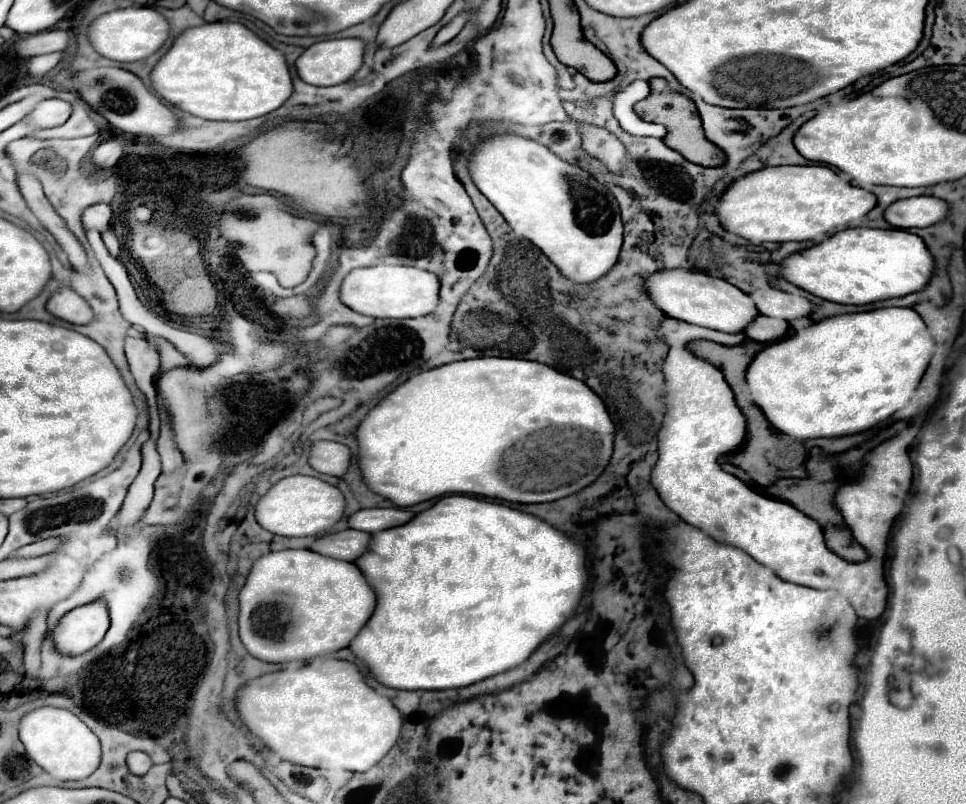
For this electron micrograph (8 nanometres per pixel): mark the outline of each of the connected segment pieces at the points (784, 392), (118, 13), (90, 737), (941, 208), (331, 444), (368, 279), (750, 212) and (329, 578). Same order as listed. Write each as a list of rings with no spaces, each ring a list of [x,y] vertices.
[[[883,307],[865,313],[845,313],[821,319],[791,337],[761,349],[745,373],[751,397],[767,421],[793,439],[843,437],[871,429],[907,405],[933,355],[933,337],[913,309]]]
[[[127,7],[99,15],[87,27],[87,39],[91,47],[113,61],[139,61],[155,53],[169,37],[169,25],[165,17],[151,7]]]
[[[39,707],[25,713],[19,721],[19,739],[29,759],[43,767],[51,777],[61,781],[89,777],[101,761],[101,745],[93,731],[71,711],[57,707]]]
[[[909,197],[891,203],[883,217],[889,225],[899,229],[929,227],[947,217],[947,205],[937,197]]]
[[[315,441],[309,449],[309,465],[327,475],[341,477],[351,461],[351,451],[335,441]]]
[[[373,265],[353,269],[341,281],[339,289],[339,299],[349,309],[369,317],[393,317],[393,319],[423,317],[431,313],[437,305],[437,297],[439,297],[439,281],[433,273],[417,267],[399,267],[399,265]]]
[[[823,165],[763,167],[735,179],[719,197],[715,217],[721,227],[753,245],[771,241],[823,241],[845,227],[855,227],[875,207],[875,195],[849,185]]]
[[[289,549],[267,553],[259,557],[239,591],[239,637],[245,649],[267,663],[285,663],[285,661],[307,661],[325,653],[345,649],[349,639],[359,633],[359,625],[367,621],[373,611],[373,589],[369,589],[361,571],[347,561],[331,559],[309,549]]]

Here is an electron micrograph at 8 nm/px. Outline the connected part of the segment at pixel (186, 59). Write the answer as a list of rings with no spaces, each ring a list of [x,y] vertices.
[[[231,21],[203,23],[199,27],[185,29],[167,49],[167,53],[157,61],[157,65],[151,69],[149,77],[153,91],[169,105],[185,113],[191,113],[195,117],[213,119],[213,121],[245,121],[267,115],[277,107],[281,107],[293,91],[291,75],[283,53],[261,41],[245,25]]]

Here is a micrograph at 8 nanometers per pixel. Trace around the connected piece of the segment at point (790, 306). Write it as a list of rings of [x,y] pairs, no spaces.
[[[755,289],[749,293],[753,299],[757,311],[767,317],[777,317],[777,319],[797,319],[797,317],[807,317],[813,311],[813,305],[803,299],[801,295],[791,295],[779,289]]]

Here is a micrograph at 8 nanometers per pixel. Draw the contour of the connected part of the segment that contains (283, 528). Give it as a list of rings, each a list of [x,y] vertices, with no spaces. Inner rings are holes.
[[[291,475],[279,479],[271,489],[259,497],[255,505],[257,523],[271,531],[273,535],[285,537],[319,537],[327,533],[341,517],[345,509],[345,499],[341,491],[317,477]]]

